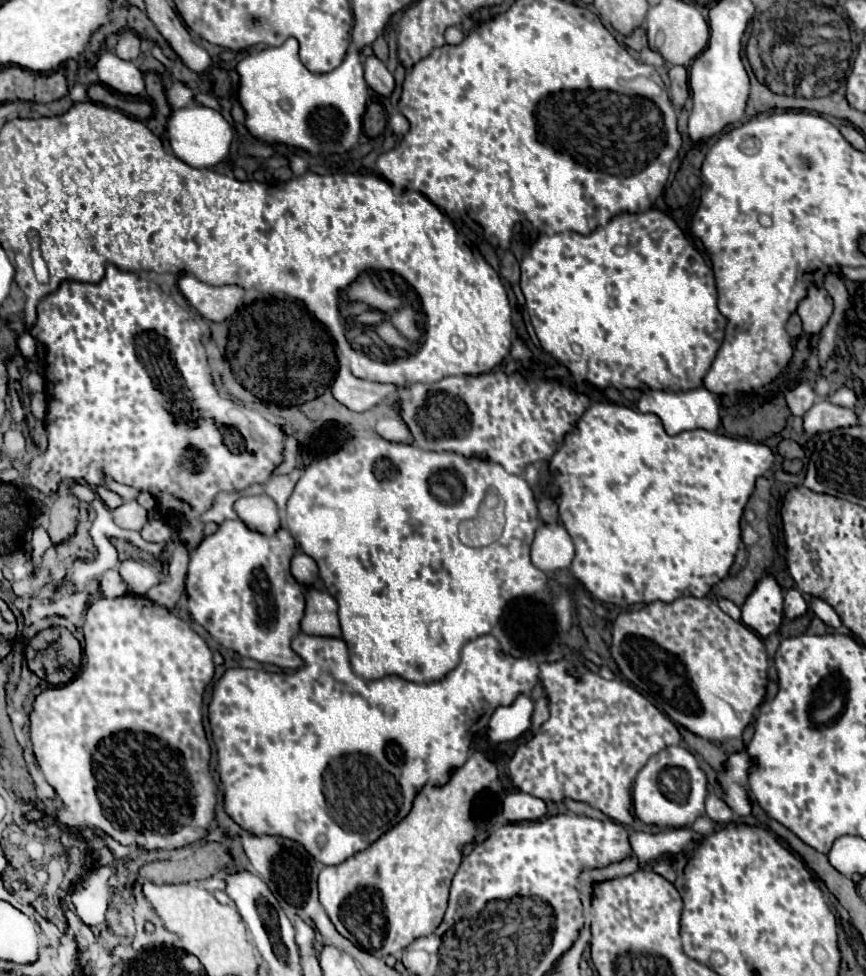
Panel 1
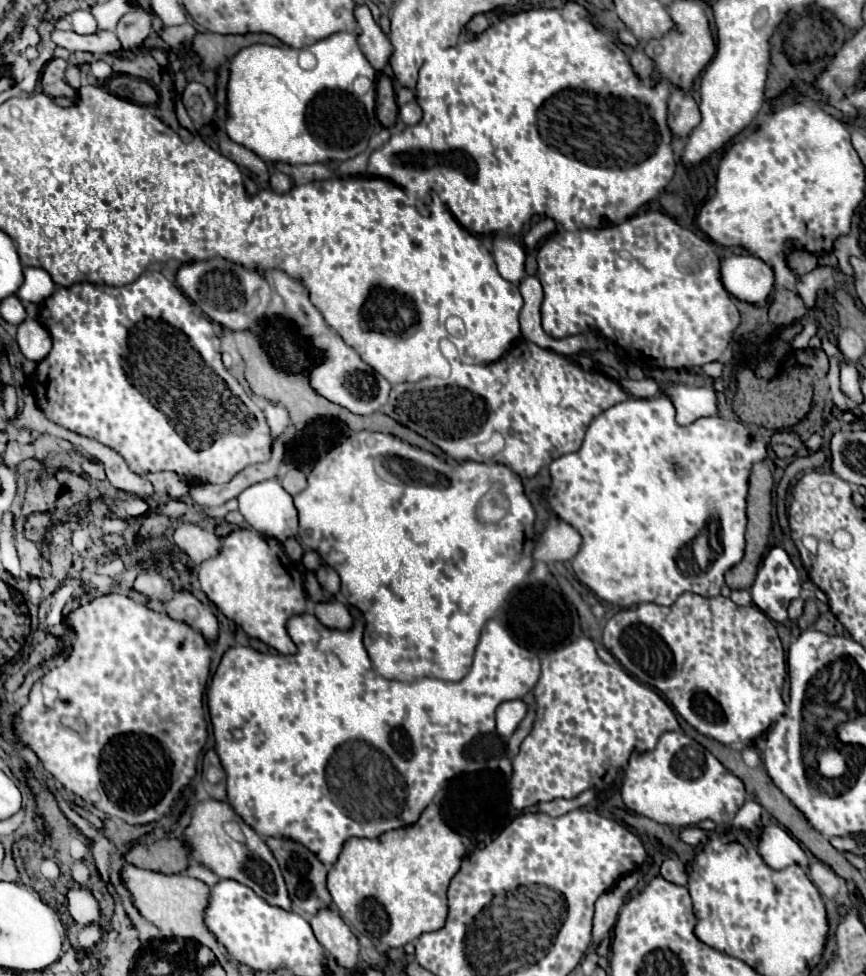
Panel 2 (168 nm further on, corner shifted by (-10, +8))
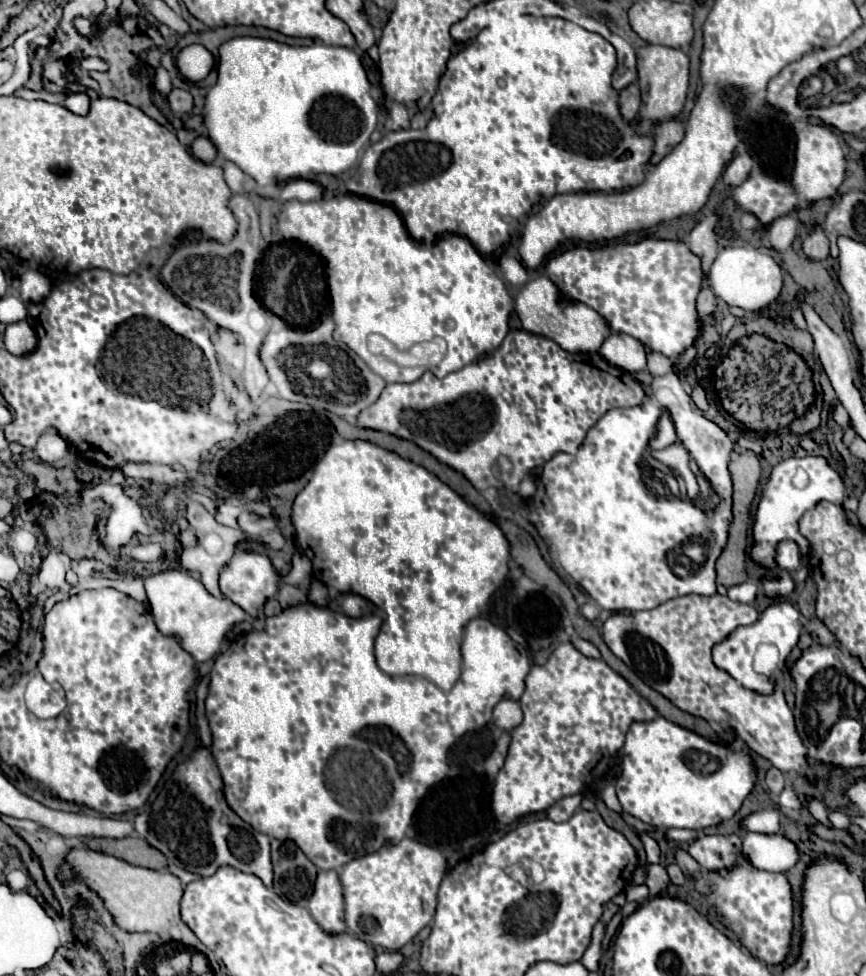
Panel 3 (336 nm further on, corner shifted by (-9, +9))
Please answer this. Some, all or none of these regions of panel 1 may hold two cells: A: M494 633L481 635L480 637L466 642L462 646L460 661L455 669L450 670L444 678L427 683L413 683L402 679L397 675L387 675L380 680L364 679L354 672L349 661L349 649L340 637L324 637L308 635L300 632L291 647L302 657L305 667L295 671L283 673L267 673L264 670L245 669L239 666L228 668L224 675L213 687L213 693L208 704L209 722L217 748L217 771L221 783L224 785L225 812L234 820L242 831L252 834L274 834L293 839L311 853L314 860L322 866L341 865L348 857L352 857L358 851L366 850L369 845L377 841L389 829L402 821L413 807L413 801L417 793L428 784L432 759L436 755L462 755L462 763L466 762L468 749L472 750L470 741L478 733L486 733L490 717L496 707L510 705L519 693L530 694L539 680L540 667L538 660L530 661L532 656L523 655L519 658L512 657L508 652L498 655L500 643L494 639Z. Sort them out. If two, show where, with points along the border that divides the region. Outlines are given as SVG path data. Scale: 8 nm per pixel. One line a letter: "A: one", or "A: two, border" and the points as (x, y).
A: one

